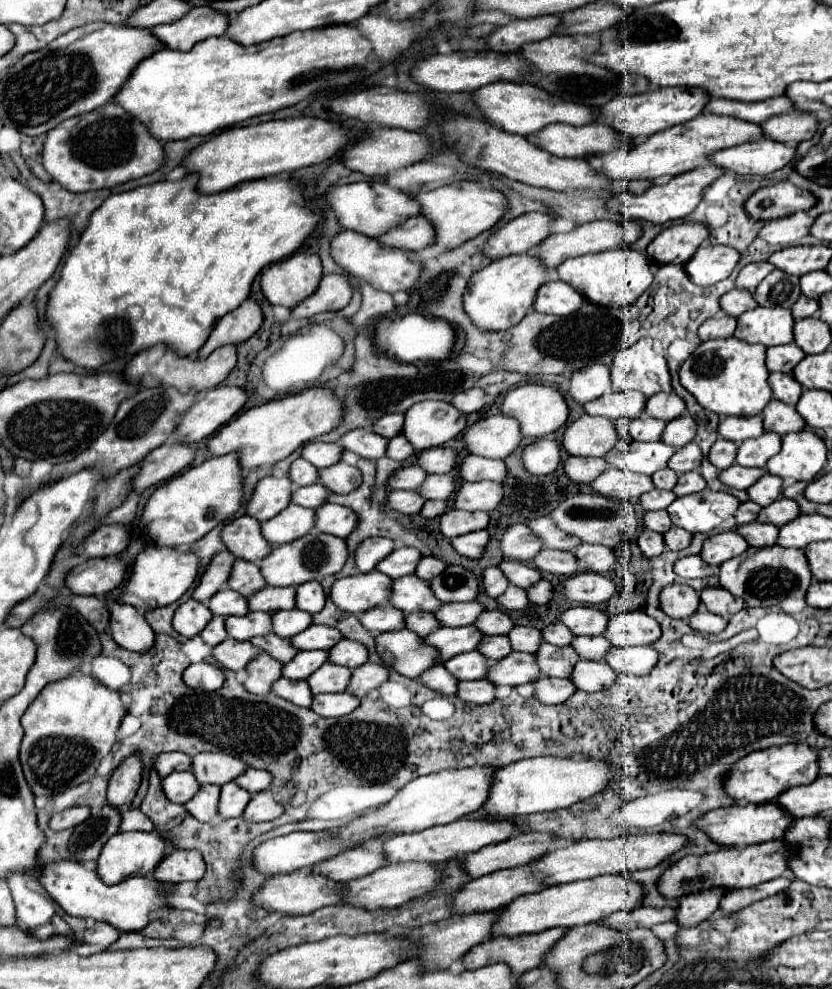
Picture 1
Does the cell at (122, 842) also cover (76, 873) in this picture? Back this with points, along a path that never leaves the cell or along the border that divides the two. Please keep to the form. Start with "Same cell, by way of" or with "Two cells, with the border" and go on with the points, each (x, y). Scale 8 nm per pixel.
Two cells, with the border (93, 868), (101, 878), (101, 881), (106, 884), (117, 884), (132, 876), (146, 877)

